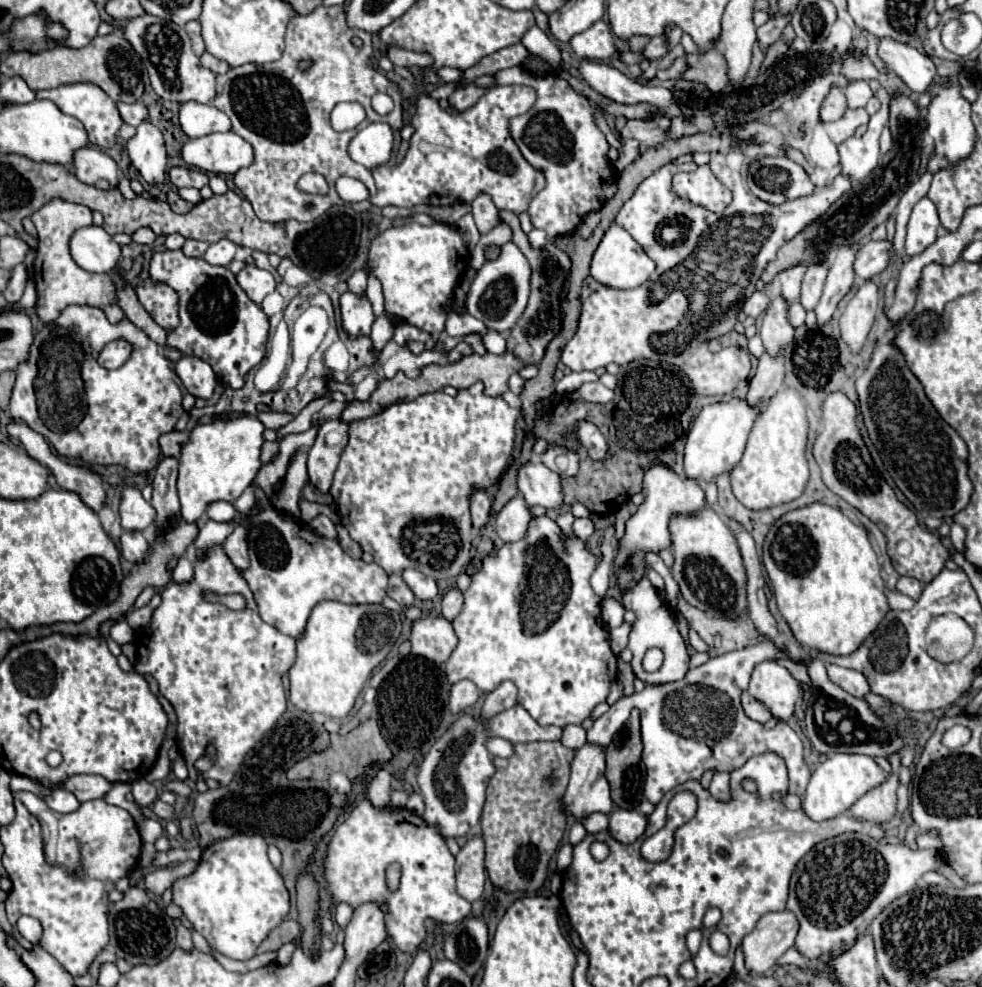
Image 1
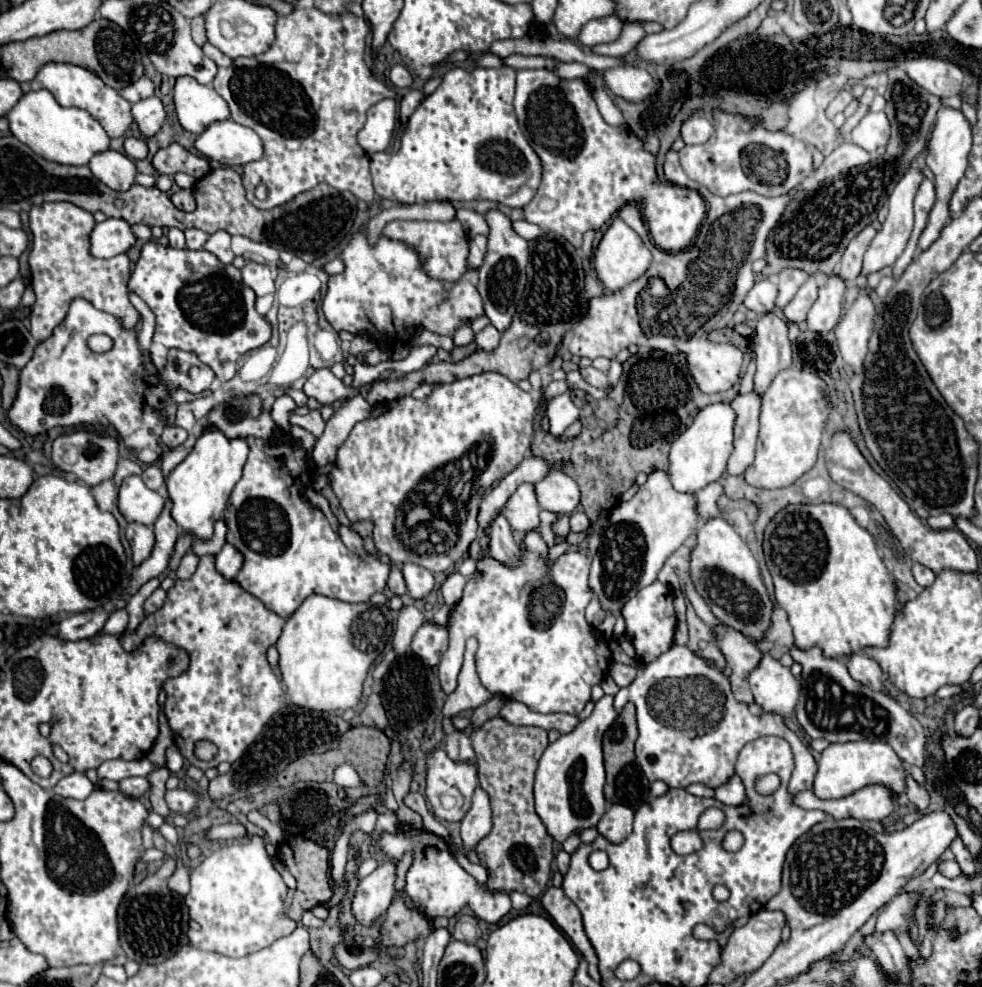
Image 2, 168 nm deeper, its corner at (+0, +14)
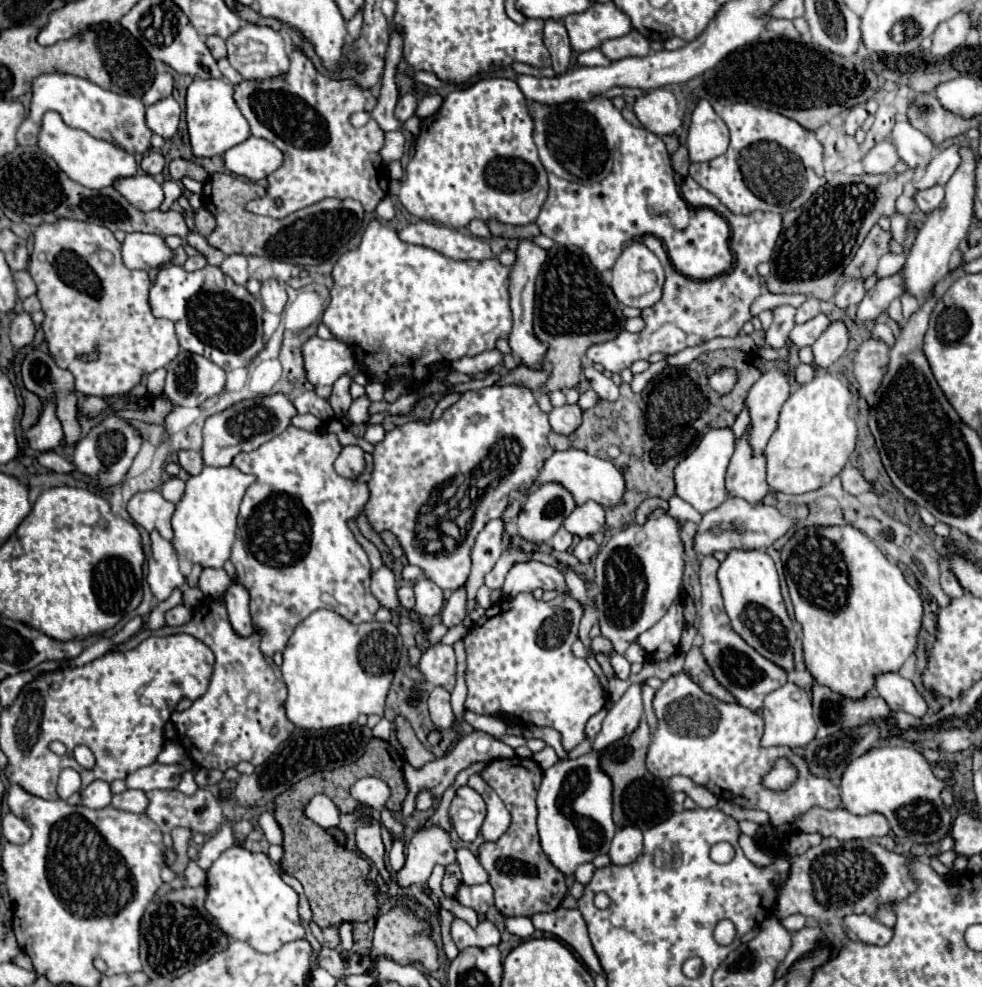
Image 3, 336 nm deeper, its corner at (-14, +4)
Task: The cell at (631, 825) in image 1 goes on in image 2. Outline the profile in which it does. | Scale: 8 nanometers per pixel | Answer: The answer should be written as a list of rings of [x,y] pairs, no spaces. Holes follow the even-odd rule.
[[[612,804],[602,820],[598,822],[598,832],[610,842],[622,842],[632,832],[634,810],[624,804]]]

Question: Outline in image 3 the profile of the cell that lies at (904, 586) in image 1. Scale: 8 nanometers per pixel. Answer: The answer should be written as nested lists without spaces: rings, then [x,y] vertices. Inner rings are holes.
[[[942,570],[942,576],[940,576],[940,584],[942,584],[942,590],[950,596],[950,598],[958,598],[964,594],[964,588],[960,586],[956,574],[952,574],[952,570]]]

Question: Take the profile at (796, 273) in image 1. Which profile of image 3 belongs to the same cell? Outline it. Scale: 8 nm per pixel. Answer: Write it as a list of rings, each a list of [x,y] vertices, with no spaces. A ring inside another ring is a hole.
[[[808,298],[808,300],[798,308],[796,324],[804,324],[804,322],[812,320],[816,314],[820,314],[820,304],[818,304],[816,298]]]

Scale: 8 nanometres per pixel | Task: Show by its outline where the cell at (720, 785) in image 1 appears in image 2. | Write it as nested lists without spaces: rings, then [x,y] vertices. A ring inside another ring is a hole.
[[[734,774],[726,784],[716,788],[716,800],[720,800],[722,804],[730,804],[730,806],[738,806],[744,802],[746,792],[744,792],[744,784],[742,780],[738,780],[738,776]]]

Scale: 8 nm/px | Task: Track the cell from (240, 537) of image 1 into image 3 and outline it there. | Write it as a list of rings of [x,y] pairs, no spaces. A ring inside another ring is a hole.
[[[232,582],[224,596],[226,608],[228,608],[228,620],[238,636],[250,636],[252,634],[252,620],[250,620],[250,608],[248,608],[248,592],[240,582]]]

